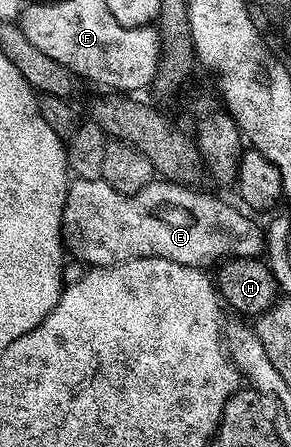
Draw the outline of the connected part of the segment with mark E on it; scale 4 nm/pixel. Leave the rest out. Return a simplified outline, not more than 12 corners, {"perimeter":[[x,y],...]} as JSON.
{"perimeter":[[72,178],[66,254],[210,268],[264,250],[238,206],[156,178]]}

